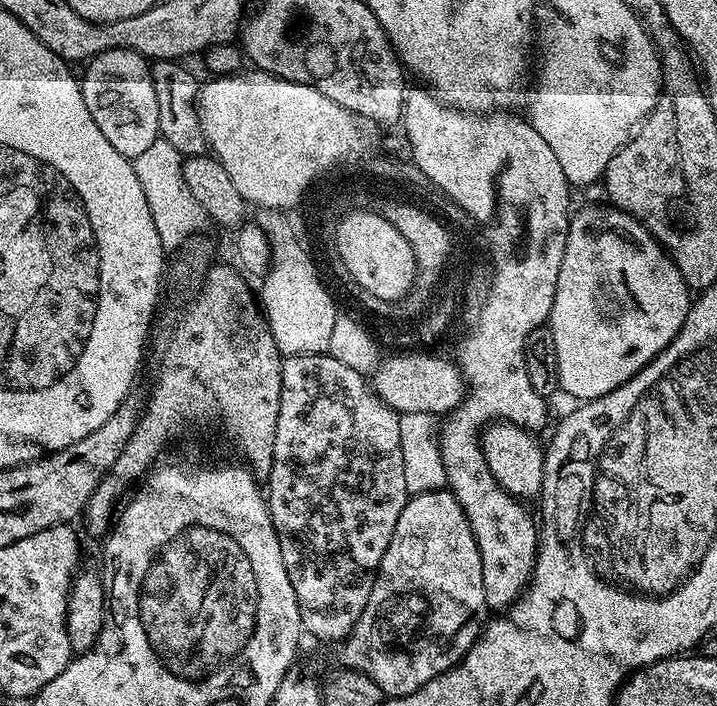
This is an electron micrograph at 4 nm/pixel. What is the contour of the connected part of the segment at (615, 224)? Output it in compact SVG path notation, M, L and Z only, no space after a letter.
M605 206L605 208L584 208L580 213L573 215L568 222L566 234L566 250L562 254L562 270L558 270L558 290L554 290L554 306L548 316L547 327L554 334L554 350L558 354L558 378L560 388L568 391L576 402L602 398L602 394L610 394L618 386L622 386L634 374L646 367L682 330L682 322L686 322L690 307L690 289L688 283L682 278L678 266L672 261L671 256L664 251L664 247L651 236L644 224L638 223L630 214L620 208Z

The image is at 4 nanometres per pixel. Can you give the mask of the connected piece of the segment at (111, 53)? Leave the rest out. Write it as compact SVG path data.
M115 48L98 54L93 60L87 61L88 68L82 72L80 89L82 98L86 98L86 110L90 110L90 118L98 122L98 130L110 141L110 146L118 150L118 154L133 158L145 153L156 139L161 137L158 126L158 97L154 95L154 82L149 61L134 50Z

